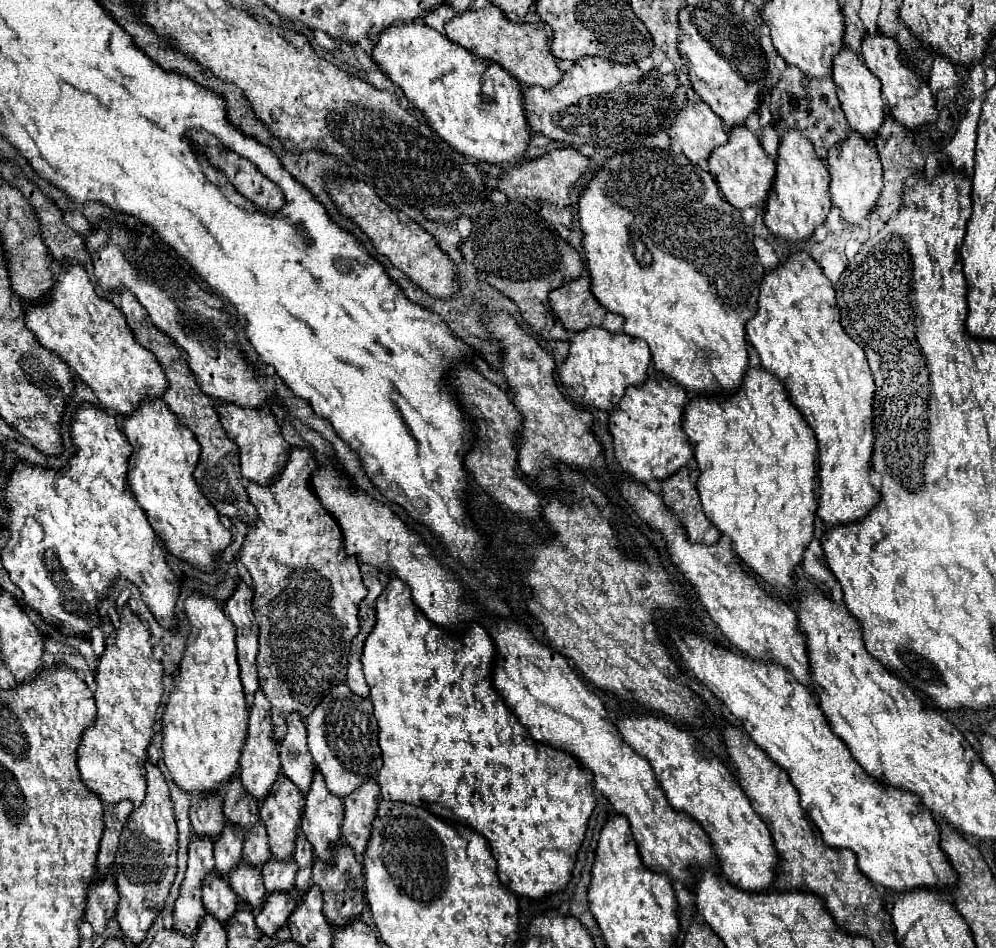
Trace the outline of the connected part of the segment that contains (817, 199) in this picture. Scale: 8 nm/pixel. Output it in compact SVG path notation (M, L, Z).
M789 130L779 146L775 182L765 208L765 224L771 234L781 236L787 242L803 242L815 234L819 224L825 224L829 210L829 172L813 152L813 144L809 144L801 132Z

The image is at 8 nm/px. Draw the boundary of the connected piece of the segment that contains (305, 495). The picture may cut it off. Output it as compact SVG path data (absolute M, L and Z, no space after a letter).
M291 448L285 468L273 482L267 486L249 482L247 486L249 500L257 508L257 520L247 524L245 542L241 546L241 562L253 578L253 612L259 624L259 686L271 702L273 726L279 740L285 738L285 718L289 712L299 712L303 718L309 716L307 712L317 706L317 698L345 680L351 640L359 632L357 608L367 596L357 556L345 554L341 526L333 516L329 516L327 508L313 492L311 476L317 468L319 462L309 448Z

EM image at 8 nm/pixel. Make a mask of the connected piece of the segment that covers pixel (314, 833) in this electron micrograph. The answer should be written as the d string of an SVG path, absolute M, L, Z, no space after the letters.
M315 770L311 788L305 798L307 802L301 816L301 832L305 832L305 838L309 838L319 858L331 858L339 844L343 800L325 788L319 770Z

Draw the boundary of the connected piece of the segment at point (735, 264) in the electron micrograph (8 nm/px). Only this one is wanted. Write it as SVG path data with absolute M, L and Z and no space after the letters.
M651 146L637 148L635 152L627 152L623 156L611 158L607 164L603 164L603 168L599 172L595 172L589 186L581 192L579 222L581 222L581 230L585 234L583 248L587 252L587 264L591 270L591 290L593 290L595 298L609 312L625 316L625 334L629 334L633 338L641 338L649 344L655 368L659 372L671 376L679 384L683 384L693 394L705 394L705 396L735 394L743 384L745 372L749 370L749 352L747 352L749 344L747 344L745 324L757 314L757 298L759 298L759 288L761 288L765 270L753 248L753 236L755 236L753 228L743 222L741 212L737 208L733 208L729 202L723 200L719 186L715 184L715 178L701 166L691 164L689 158L683 154L675 154L675 152L667 152L663 148L651 148Z

